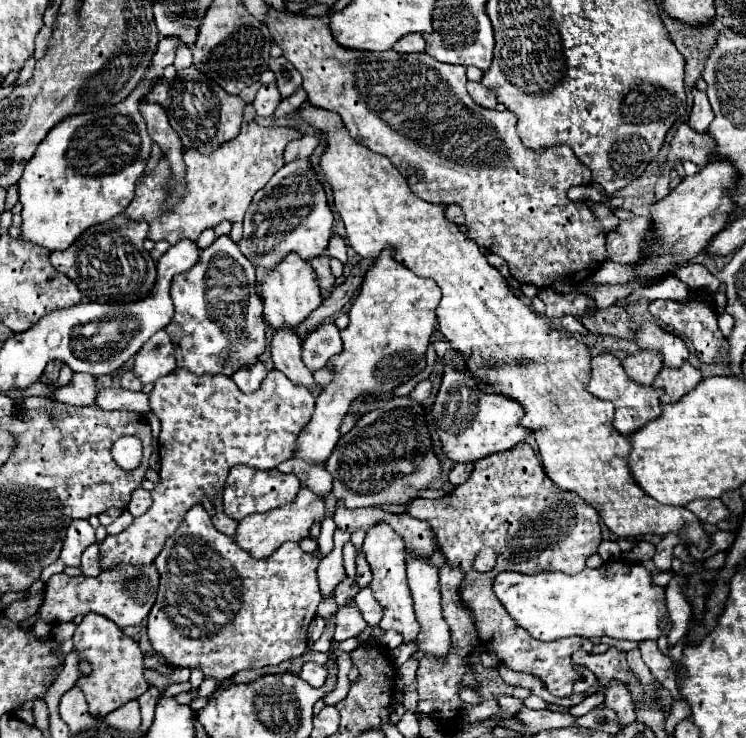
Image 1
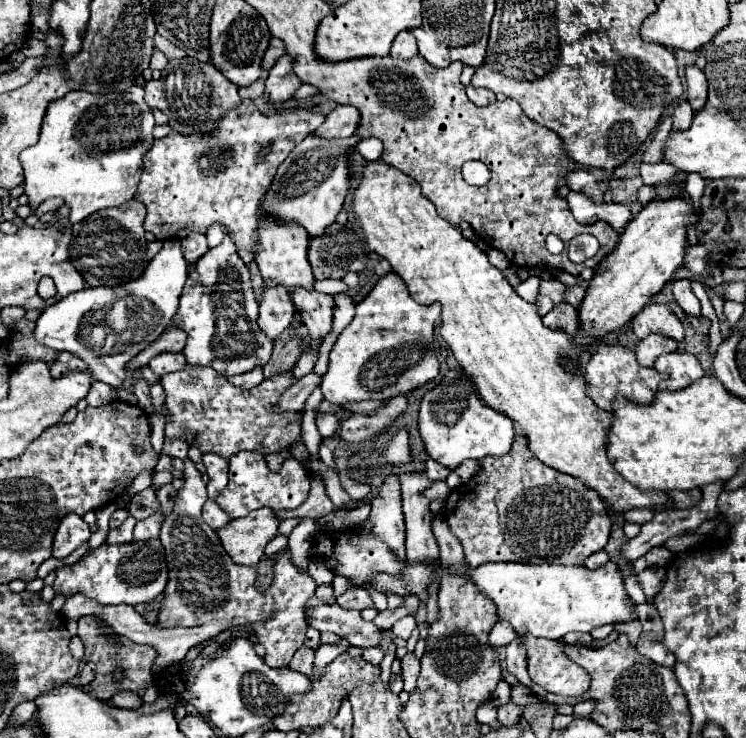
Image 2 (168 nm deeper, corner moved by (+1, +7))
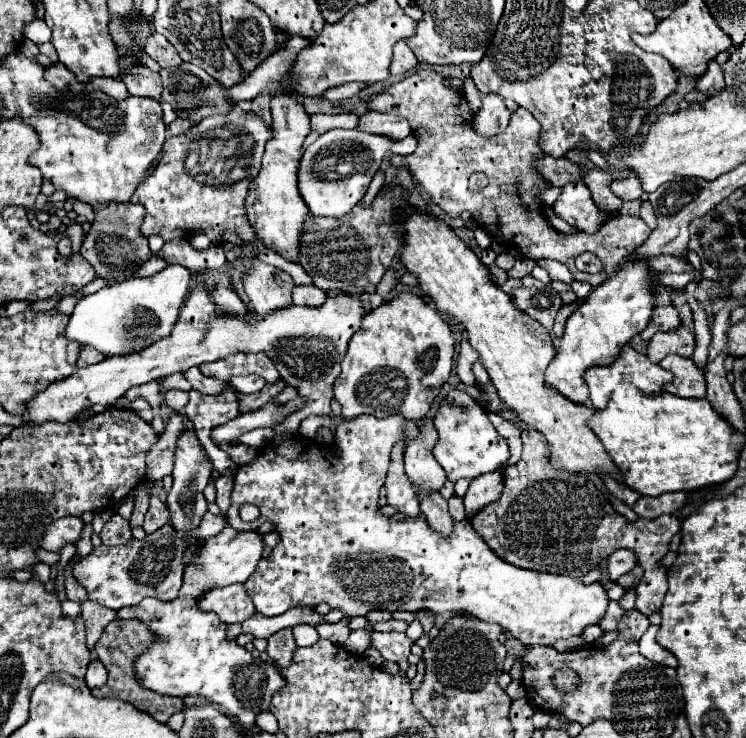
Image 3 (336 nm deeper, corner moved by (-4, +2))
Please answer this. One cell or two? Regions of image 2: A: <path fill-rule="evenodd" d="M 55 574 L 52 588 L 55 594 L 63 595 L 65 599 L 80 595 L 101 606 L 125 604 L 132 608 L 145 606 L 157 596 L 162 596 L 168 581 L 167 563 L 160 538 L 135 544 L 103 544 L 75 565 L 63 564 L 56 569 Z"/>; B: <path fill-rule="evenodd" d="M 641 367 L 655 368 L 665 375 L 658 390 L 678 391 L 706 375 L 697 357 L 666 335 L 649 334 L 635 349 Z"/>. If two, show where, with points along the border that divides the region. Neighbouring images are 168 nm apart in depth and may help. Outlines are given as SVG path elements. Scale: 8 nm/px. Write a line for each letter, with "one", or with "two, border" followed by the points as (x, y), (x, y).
A: one
B: two, border (681, 346), (674, 350), (663, 352), (654, 361), (653, 367)

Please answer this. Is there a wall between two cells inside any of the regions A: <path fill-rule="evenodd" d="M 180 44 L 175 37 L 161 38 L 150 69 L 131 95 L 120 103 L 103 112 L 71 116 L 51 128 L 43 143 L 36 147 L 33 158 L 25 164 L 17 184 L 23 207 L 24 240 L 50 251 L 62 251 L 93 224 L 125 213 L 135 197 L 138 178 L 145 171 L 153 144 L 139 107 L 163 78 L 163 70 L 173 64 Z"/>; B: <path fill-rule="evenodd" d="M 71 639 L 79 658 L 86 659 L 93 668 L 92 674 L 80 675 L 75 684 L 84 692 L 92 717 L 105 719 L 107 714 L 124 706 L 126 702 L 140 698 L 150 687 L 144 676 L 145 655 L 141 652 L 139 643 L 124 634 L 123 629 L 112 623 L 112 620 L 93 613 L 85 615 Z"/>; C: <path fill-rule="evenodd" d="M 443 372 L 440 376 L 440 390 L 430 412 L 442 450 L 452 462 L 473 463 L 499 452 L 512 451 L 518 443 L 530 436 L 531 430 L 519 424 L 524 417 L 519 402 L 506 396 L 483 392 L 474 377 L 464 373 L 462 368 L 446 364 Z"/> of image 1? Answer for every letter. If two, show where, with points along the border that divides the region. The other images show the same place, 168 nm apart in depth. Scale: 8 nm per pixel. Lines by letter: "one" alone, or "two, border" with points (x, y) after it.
A: one
B: one
C: one

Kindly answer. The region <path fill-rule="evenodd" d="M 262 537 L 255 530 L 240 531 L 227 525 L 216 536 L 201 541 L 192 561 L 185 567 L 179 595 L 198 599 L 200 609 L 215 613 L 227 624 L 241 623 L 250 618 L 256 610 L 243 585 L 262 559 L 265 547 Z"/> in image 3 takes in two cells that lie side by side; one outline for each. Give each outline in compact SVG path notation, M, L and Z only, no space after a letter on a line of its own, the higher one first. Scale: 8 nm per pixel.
M227 525L216 536L201 541L201 546L192 555L192 561L185 567L179 595L200 599L204 593L208 593L212 589L219 589L231 584L244 585L262 559L262 549L265 547L262 537L255 530L240 531Z
M243 584L209 590L198 599L198 604L200 609L215 613L227 624L241 623L256 613Z

